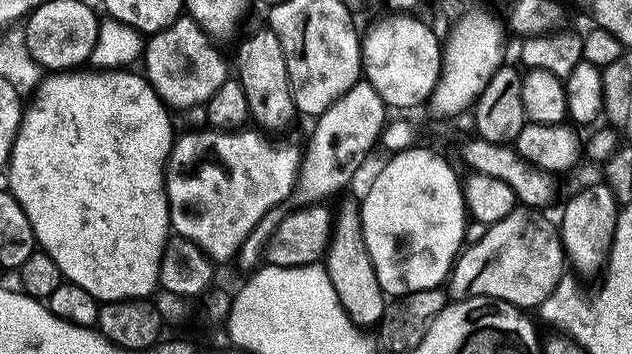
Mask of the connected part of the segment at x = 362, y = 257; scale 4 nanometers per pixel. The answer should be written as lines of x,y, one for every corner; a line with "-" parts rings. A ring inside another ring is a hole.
351,200
344,201
342,204
344,204
347,210
345,212
339,210
334,215
331,242
327,245
325,265
329,272
329,280
333,280
333,288
337,291
337,300
341,300
341,308
345,308
345,312
355,321
356,326
360,328
371,328
371,325
374,327
383,318
385,295
381,284
377,280
377,272
373,268
373,260
365,248
363,225
359,219
359,206

